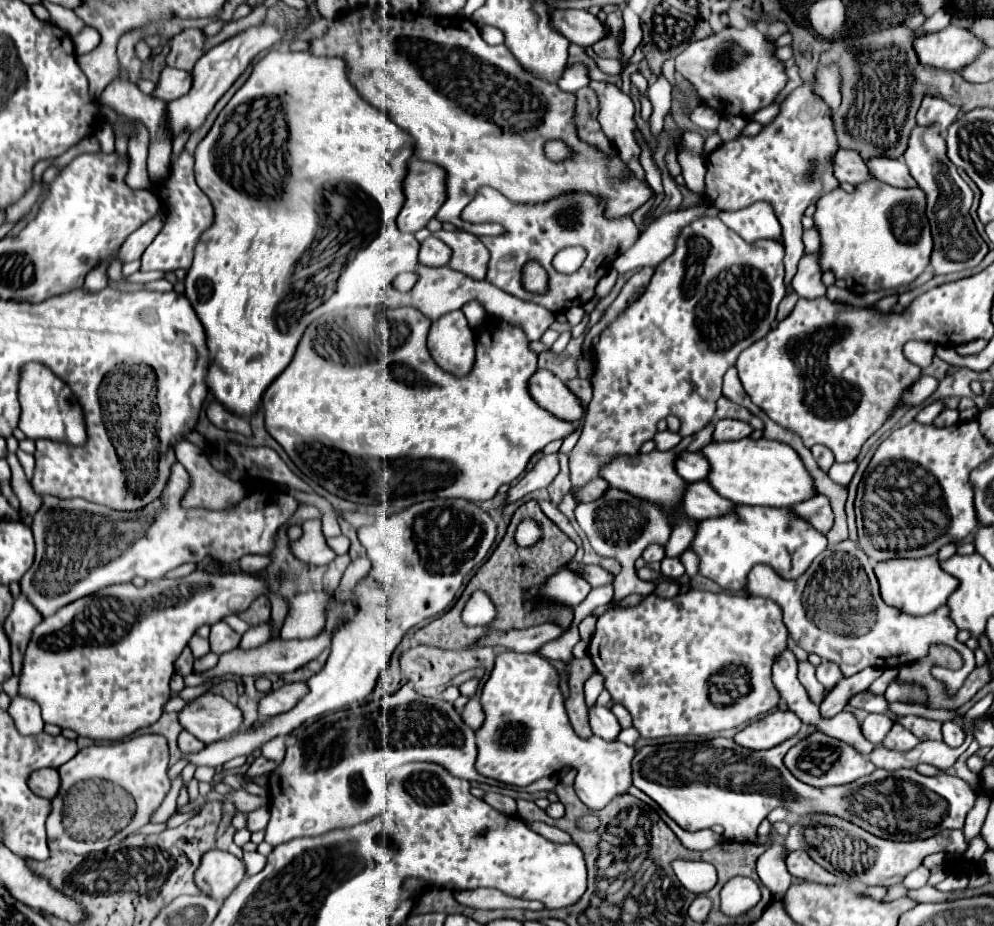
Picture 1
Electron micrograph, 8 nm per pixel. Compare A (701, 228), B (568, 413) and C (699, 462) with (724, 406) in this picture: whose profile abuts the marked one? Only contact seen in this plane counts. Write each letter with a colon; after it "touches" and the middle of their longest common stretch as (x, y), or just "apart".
A: touches (715, 407)
B: apart
C: apart

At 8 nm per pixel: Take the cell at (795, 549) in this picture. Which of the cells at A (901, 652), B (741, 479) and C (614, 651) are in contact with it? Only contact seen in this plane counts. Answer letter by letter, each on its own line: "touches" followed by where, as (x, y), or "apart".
A: touches (776, 571)
B: touches (764, 506)
C: touches (730, 591)

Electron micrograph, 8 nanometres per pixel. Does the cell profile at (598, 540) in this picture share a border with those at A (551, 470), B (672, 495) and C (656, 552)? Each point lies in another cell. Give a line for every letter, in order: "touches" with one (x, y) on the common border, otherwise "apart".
A: apart
B: touches (642, 499)
C: touches (650, 544)

